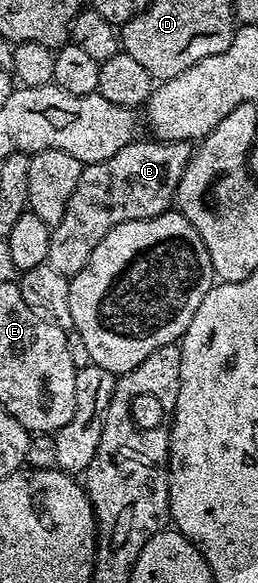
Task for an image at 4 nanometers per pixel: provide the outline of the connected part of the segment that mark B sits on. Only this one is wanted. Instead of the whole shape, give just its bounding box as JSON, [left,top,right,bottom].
[48,139,187,278]

